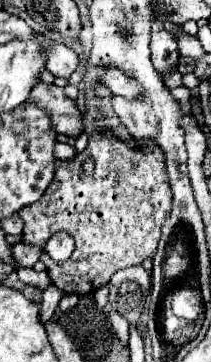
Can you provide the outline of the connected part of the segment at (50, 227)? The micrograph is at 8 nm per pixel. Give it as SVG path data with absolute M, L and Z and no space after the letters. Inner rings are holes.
M96 133L90 137L88 149L78 153L74 161L58 161L54 183L46 189L46 195L38 203L24 207L18 215L24 221L22 239L26 245L42 249L40 261L48 267L52 283L64 293L86 295L106 285L114 271L154 257L160 223L170 213L170 203L168 175L158 147L132 149L112 135ZM88 157L94 161L90 175L82 169ZM58 231L70 233L76 241L74 253L62 263L52 261L44 251L46 241Z

